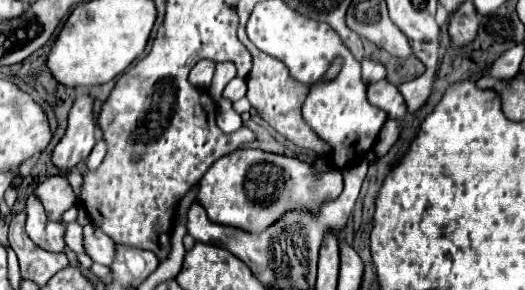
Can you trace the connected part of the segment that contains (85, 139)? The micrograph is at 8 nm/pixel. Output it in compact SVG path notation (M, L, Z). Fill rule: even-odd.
M82 95L70 109L66 133L52 151L52 163L60 169L60 173L68 173L78 163L86 161L96 145L92 101L92 95Z

